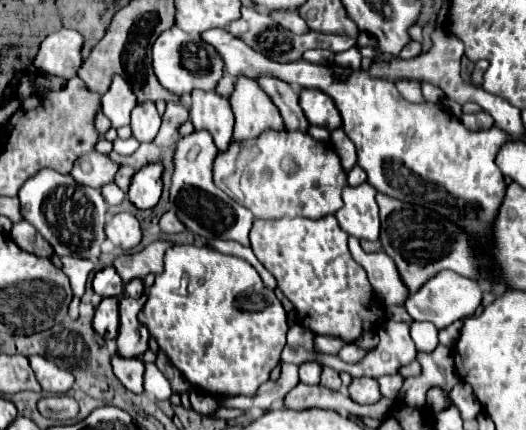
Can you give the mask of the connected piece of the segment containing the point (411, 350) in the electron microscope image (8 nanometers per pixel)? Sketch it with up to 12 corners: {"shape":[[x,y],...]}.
{"shape":[[388,320],[378,346],[358,364],[340,360],[354,378],[396,374],[416,358],[410,324]]}

